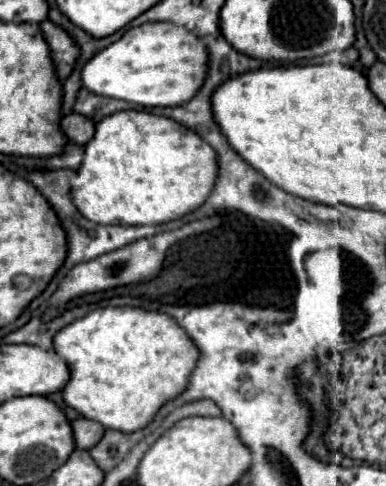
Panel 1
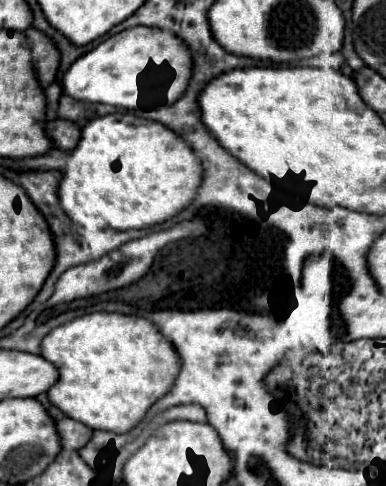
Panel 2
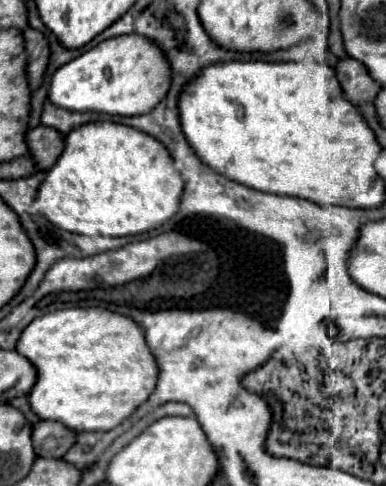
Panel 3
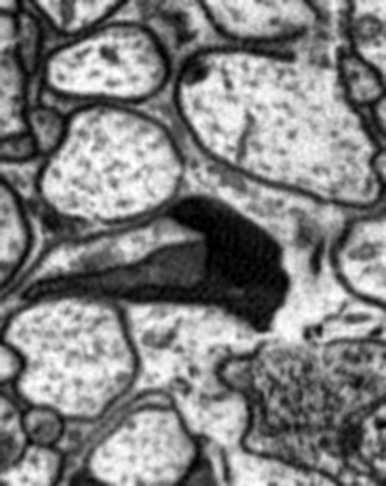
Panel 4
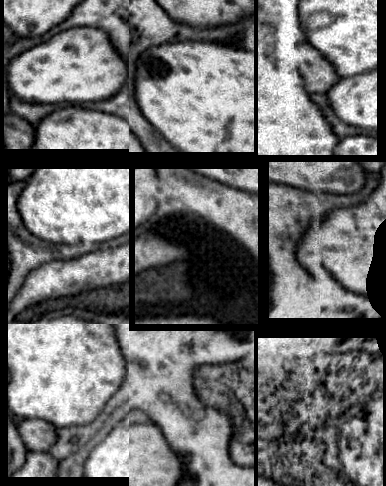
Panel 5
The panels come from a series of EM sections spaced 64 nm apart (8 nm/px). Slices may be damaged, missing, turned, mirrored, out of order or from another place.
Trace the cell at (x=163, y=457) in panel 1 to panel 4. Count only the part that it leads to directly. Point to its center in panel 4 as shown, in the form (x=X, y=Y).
(x=148, y=452)

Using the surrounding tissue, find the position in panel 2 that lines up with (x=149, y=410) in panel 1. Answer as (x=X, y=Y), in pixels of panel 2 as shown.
(x=143, y=412)

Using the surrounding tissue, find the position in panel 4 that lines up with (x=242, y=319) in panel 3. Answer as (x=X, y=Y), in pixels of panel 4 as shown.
(x=234, y=313)

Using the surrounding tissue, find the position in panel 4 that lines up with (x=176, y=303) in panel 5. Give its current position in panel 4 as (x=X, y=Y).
(x=186, y=288)

